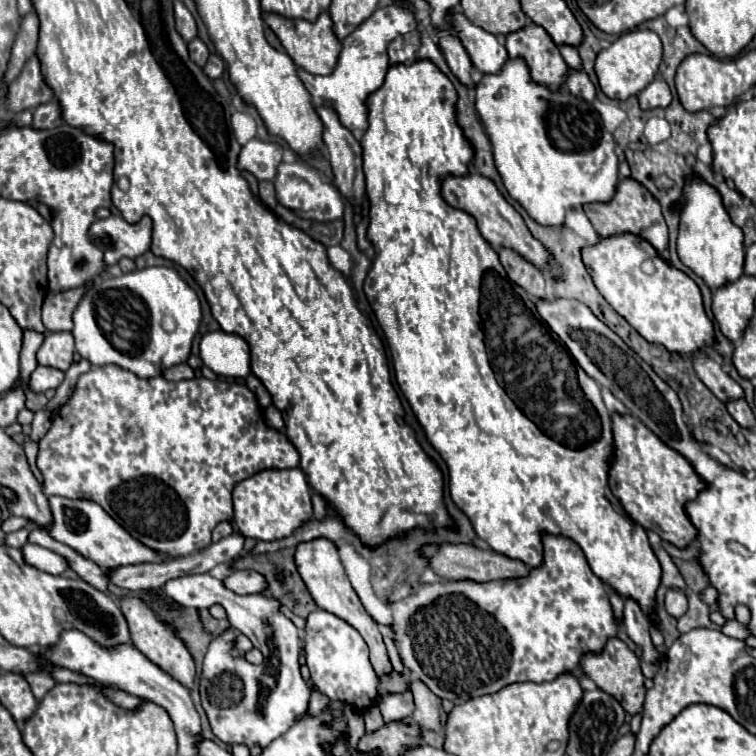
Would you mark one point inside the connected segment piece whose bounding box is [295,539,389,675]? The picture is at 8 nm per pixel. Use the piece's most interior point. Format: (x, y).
(318, 562)

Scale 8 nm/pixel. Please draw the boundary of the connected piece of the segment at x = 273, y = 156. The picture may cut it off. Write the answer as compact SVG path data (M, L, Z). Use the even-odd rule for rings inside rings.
M253 139L251 143L243 145L237 167L249 171L259 181L273 181L275 179L275 167L281 161L283 161L283 149L277 143Z

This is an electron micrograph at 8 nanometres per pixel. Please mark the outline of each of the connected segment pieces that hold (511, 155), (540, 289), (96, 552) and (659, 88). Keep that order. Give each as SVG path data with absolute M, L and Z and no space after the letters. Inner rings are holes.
M509 59L503 67L503 71L499 75L485 75L477 89L475 89L475 109L477 113L481 115L481 119L485 121L485 127L487 127L487 133L489 133L489 141L493 145L493 155L495 155L495 165L497 165L497 171L503 179L503 185L507 189L507 193L531 215L531 219L539 225L545 225L545 227L563 227L565 225L565 215L569 209L583 209L583 205L589 205L589 203L609 203L617 191L617 183L619 183L619 169L617 169L617 155L615 155L615 141L613 141L613 135L603 127L603 121L597 113L597 109L589 103L583 103L583 99L575 99L575 95L567 95L567 89L561 89L557 93L537 85L531 81L529 77L529 69L527 65L521 61L521 59Z
M499 249L499 259L513 283L523 287L533 297L545 297L545 275L539 267L523 259L513 249Z
M49 497L49 507L53 521L45 527L45 531L81 553L85 559L95 561L103 569L119 569L125 565L139 565L139 563L165 563L171 557L165 553L159 553L137 539L133 539L117 521L113 521L97 503L91 503L87 499L67 499L67 497Z
M657 77L637 95L637 99L639 99L641 109L655 109L655 107L667 107L671 103L673 95L671 95L669 85Z

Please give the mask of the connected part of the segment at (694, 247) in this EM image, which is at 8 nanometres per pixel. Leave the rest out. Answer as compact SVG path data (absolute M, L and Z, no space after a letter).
M697 173L685 179L683 207L679 215L681 219L679 219L677 253L683 265L687 265L711 289L717 289L723 283L733 283L735 279L739 279L739 275L743 275L743 259L745 259L743 231L731 221L729 213L725 211L721 193Z

